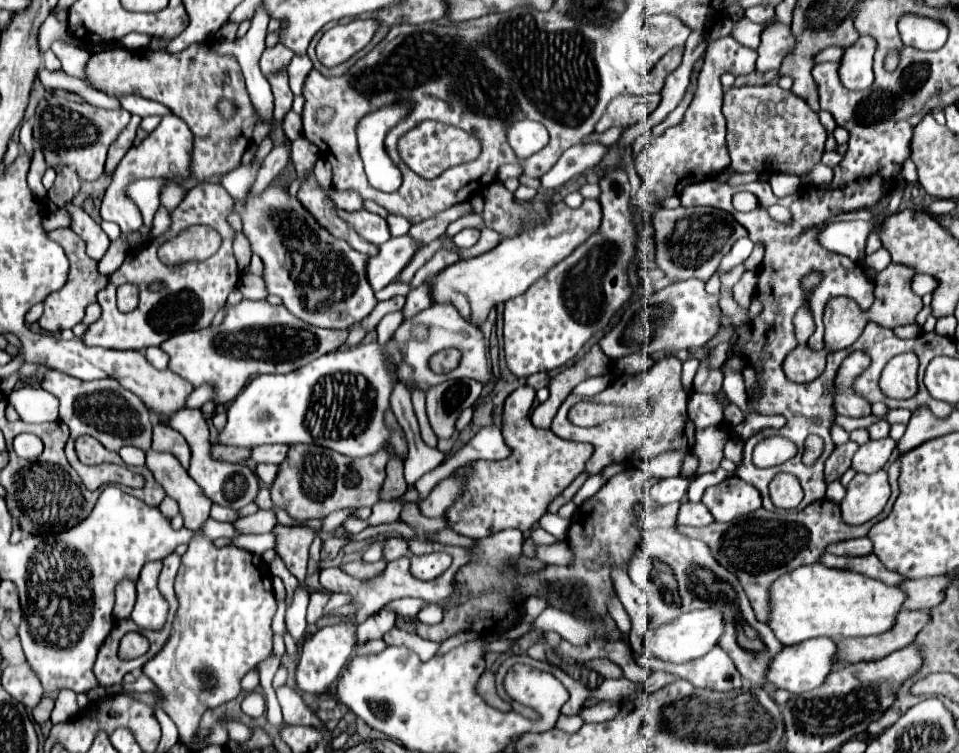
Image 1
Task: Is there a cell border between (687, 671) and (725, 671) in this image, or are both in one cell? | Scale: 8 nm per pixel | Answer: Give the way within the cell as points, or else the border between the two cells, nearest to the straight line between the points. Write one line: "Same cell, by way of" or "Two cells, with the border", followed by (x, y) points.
Same cell, by way of (706, 667)

